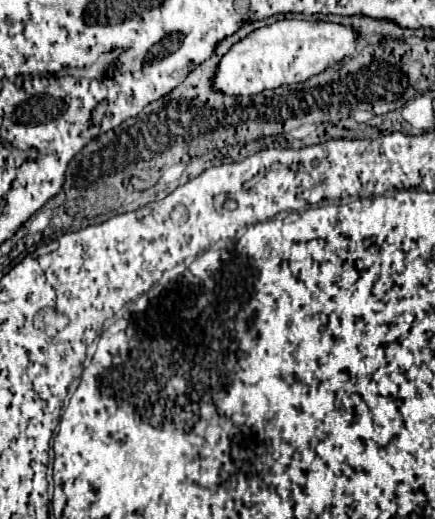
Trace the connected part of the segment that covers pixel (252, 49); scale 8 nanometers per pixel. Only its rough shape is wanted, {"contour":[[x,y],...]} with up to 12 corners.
{"contour":[[277,20],[221,56],[213,88],[255,96],[353,56],[359,32]]}

